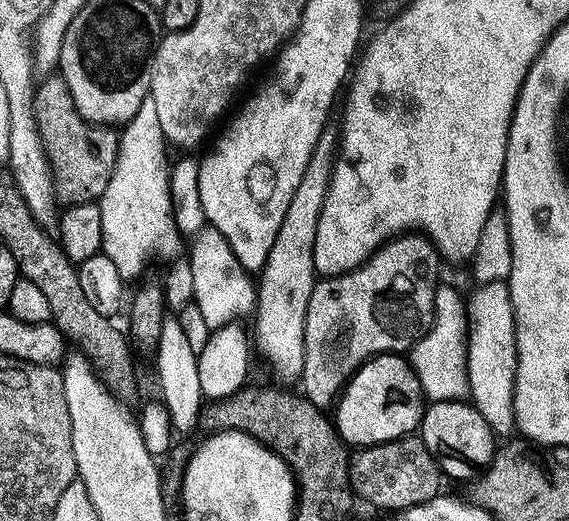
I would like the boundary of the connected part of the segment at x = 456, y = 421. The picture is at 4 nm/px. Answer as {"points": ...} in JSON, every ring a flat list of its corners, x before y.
{"points":[[432,401,424,408,418,436,429,447,429,455,439,465,444,478,470,482,489,468,495,457,497,435,490,423,476,411,473,404,462,401]]}

